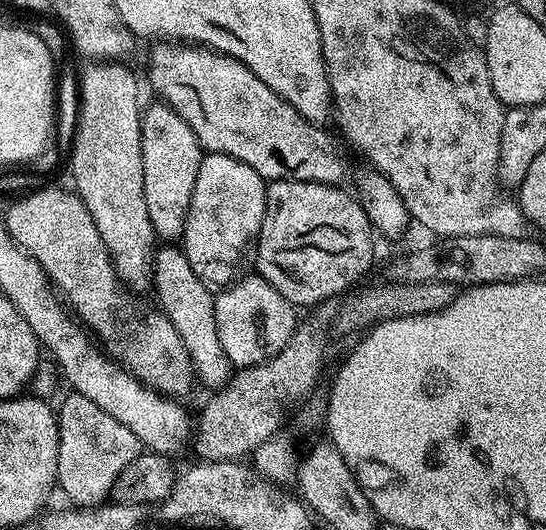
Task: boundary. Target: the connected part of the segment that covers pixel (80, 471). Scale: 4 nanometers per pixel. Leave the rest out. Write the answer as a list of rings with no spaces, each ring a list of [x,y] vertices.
[[[70,391],[68,395],[60,401],[62,404],[61,408],[59,404],[57,418],[56,487],[69,495],[73,503],[70,505],[88,510],[104,505],[110,499],[119,474],[123,474],[123,470],[138,456],[143,446],[135,434],[123,426],[123,422],[111,418],[107,410],[95,406],[91,398],[83,398],[83,394],[75,391]]]

